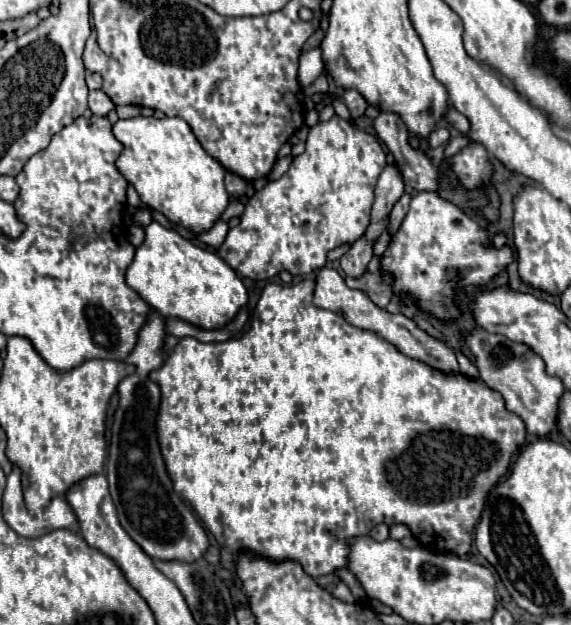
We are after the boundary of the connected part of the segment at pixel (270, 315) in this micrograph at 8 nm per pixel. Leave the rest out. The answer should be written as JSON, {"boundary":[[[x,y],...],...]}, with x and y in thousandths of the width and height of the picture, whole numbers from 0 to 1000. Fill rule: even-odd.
{"boundary":[[[536,446],[518,456],[466,456],[441,501],[438,526],[420,542],[392,549],[354,549],[340,539],[322,539],[294,568],[287,584],[266,594],[263,606],[284,626],[280,658],[273,670],[273,696],[280,725],[287,728],[291,754],[305,773],[305,786],[333,802],[336,814],[357,843],[399,882],[441,882],[441,888],[473,898],[518,898],[543,923],[574,920],[592,907],[606,907],[609,866],[623,856],[641,856],[662,837],[715,840],[736,872],[760,885],[816,888],[827,869],[830,840],[851,805],[855,786],[890,754],[897,731],[918,715],[921,683],[914,670],[890,658],[876,629],[862,626],[848,610],[827,610],[816,600],[781,600],[725,578],[701,565],[687,549],[665,542],[651,530],[616,523],[599,504],[550,488],[550,450]]]}

